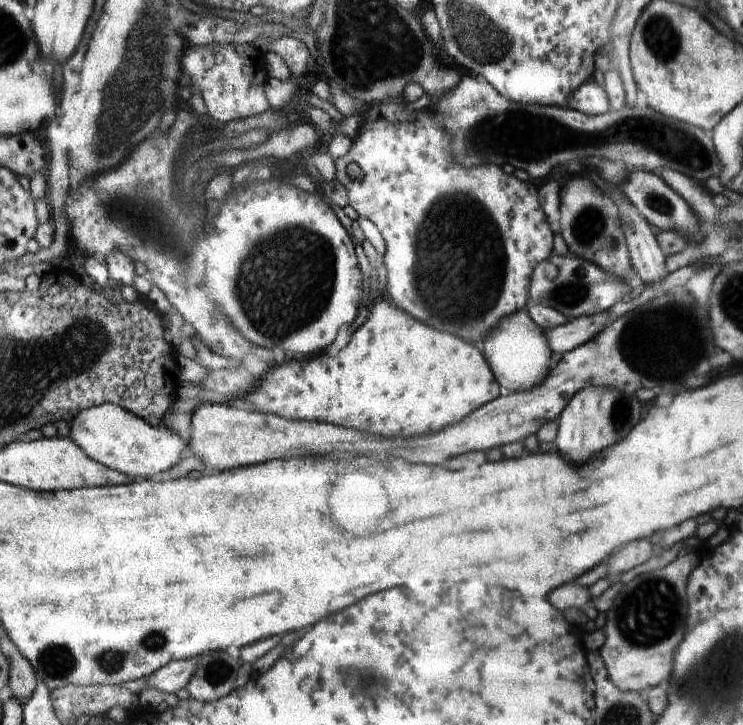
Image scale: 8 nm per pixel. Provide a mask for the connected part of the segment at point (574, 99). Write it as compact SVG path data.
M590 81L569 95L566 107L583 112L586 115L602 115L610 109L610 102L604 88L596 81Z

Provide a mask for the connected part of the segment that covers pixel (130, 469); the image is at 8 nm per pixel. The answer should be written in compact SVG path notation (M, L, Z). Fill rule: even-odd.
M100 404L86 408L69 423L70 440L82 449L92 460L126 473L134 478L152 478L158 480L162 472L170 472L170 464L182 464L190 448L190 440L186 436L174 435L170 428L163 425L146 424L142 417L137 417L126 409L115 404Z

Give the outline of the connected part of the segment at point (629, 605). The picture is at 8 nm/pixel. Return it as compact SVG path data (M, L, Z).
M696 550L678 554L673 562L664 568L648 570L646 573L637 575L633 580L622 586L614 598L612 608L601 618L603 621L606 640L599 648L599 653L605 660L606 668L609 671L610 680L613 680L624 690L642 692L648 686L656 686L662 680L666 680L672 672L672 654L676 644L681 642L684 624L686 624L686 582L690 572L698 566L701 558Z

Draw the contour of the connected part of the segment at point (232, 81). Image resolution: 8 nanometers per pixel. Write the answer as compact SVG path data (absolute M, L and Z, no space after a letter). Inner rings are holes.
M220 43L202 46L202 48L186 48L186 60L182 60L182 68L190 76L192 86L200 90L204 98L206 110L212 118L220 122L242 120L260 116L270 108L265 88L269 72L265 55L253 43L243 45Z

